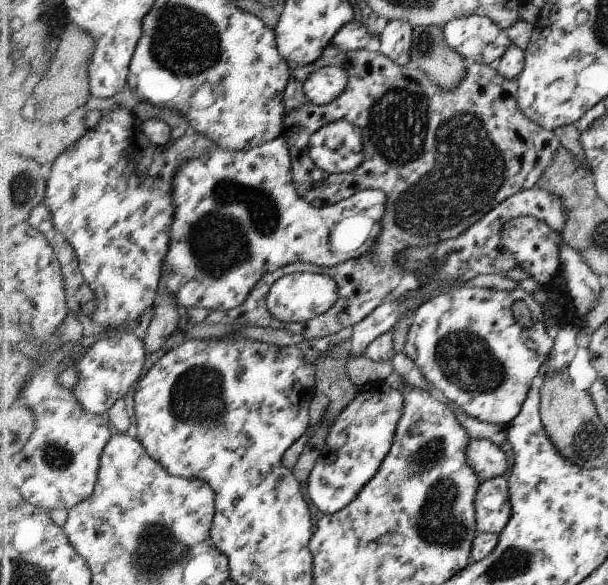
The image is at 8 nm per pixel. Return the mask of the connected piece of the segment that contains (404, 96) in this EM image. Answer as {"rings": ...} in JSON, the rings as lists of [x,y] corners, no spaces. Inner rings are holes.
{"rings":[[[332,43],[323,51],[323,54],[310,65],[292,70],[296,77],[292,77],[292,85],[288,86],[288,129],[284,129],[284,136],[289,139],[289,148],[292,153],[293,181],[296,190],[306,201],[316,208],[338,203],[354,195],[356,191],[380,187],[388,193],[388,204],[382,219],[383,231],[377,238],[377,245],[358,260],[348,260],[332,268],[325,268],[316,263],[295,261],[293,264],[278,268],[263,277],[249,294],[247,303],[240,307],[224,312],[210,308],[192,308],[188,310],[190,321],[194,323],[214,324],[218,322],[238,326],[262,326],[286,330],[301,339],[316,339],[342,331],[348,325],[358,324],[370,312],[374,312],[383,303],[385,297],[402,286],[404,271],[399,264],[407,246],[433,245],[458,237],[464,230],[481,220],[488,212],[503,203],[515,193],[529,190],[535,186],[539,177],[547,171],[547,167],[555,160],[555,153],[560,142],[552,130],[532,121],[520,109],[518,97],[519,85],[516,80],[507,80],[499,74],[495,65],[486,65],[473,62],[467,65],[464,77],[451,90],[445,90],[429,78],[429,75],[420,68],[399,66],[391,58],[379,51],[343,50]],[[334,66],[344,69],[348,81],[344,91],[330,103],[314,105],[306,96],[303,85],[310,74],[321,67]],[[334,120],[348,120],[363,131],[363,149],[365,159],[362,165],[349,173],[328,174],[318,168],[308,156],[308,139],[327,122]],[[313,273],[326,274],[337,285],[337,300],[322,315],[305,322],[283,322],[276,319],[267,308],[266,297],[270,295],[272,284],[278,278],[293,274]]]}

